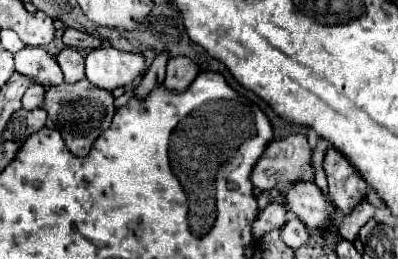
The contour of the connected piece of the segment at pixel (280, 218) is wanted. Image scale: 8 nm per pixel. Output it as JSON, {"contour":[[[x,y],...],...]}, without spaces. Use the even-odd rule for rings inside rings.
{"contour":[[[270,202],[256,218],[254,222],[254,238],[260,238],[262,234],[270,232],[270,230],[280,230],[286,224],[286,206],[278,204],[278,202]]]}

